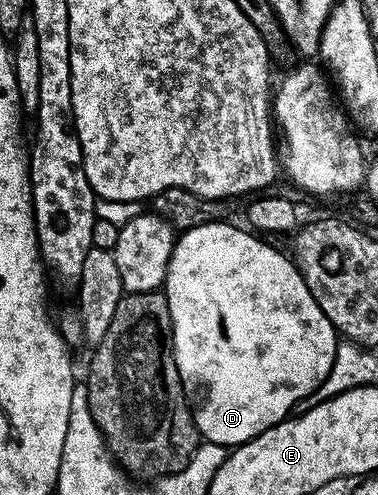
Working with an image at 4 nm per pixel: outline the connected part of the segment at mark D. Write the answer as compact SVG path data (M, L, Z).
M214 222L207 226L195 226L191 230L180 233L173 241L171 262L167 266L167 278L163 291L167 298L167 306L171 310L173 323L173 357L175 366L179 370L181 384L185 388L185 395L189 407L193 410L193 421L197 423L197 431L210 444L223 444L236 446L246 444L251 438L263 434L271 426L280 424L294 411L300 400L312 397L317 388L331 374L331 366L335 362L335 350L339 343L339 333L333 324L319 310L319 302L311 298L311 290L307 290L307 282L303 282L301 271L288 255L285 256L277 248L264 244L260 235L246 230L244 227L236 228L233 222Z

